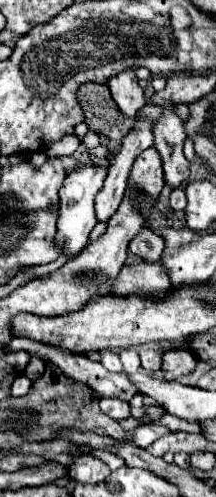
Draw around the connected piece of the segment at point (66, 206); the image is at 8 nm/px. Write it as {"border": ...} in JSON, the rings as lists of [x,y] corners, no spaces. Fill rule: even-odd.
{"border":[[[99,165],[79,167],[65,177],[63,187],[59,189],[59,221],[57,221],[57,241],[63,249],[63,255],[79,255],[87,247],[89,233],[97,225],[95,195],[101,191],[105,177],[107,167]]]}

